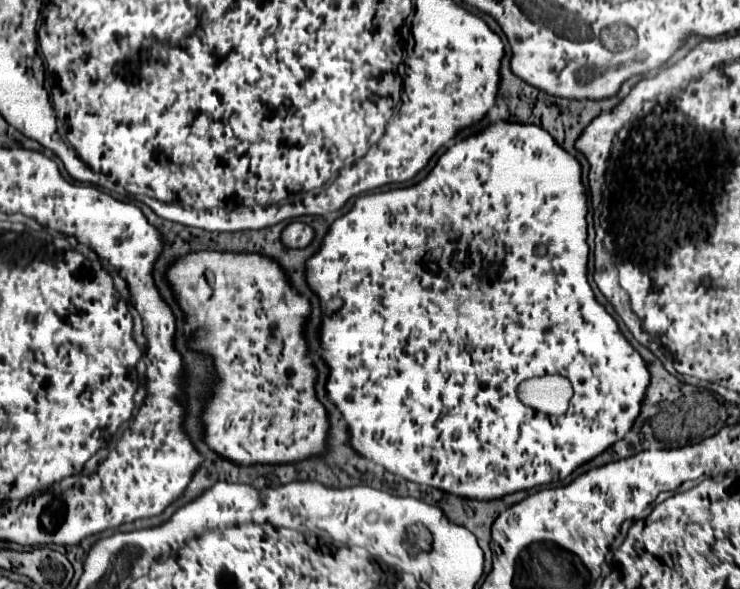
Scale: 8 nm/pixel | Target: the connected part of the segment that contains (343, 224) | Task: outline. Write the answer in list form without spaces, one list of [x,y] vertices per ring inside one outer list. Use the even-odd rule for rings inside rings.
[[[495,122],[487,130],[451,146],[423,182],[411,188],[361,194],[355,200],[353,210],[331,224],[331,230],[327,232],[319,252],[307,262],[307,284],[321,298],[323,308],[333,308],[323,310],[321,328],[323,358],[331,368],[327,394],[345,416],[353,436],[351,446],[361,456],[411,482],[429,484],[443,492],[465,498],[493,500],[511,492],[529,490],[539,484],[551,484],[559,482],[559,478],[567,478],[577,466],[589,462],[631,430],[633,420],[641,410],[651,376],[637,350],[625,342],[613,316],[595,302],[593,290],[587,282],[589,246],[585,216],[587,196],[581,184],[579,162],[539,126]],[[547,372],[559,372],[573,384],[571,408],[563,416],[543,418],[541,412],[535,412],[519,402],[519,384],[531,376],[543,376]]]

